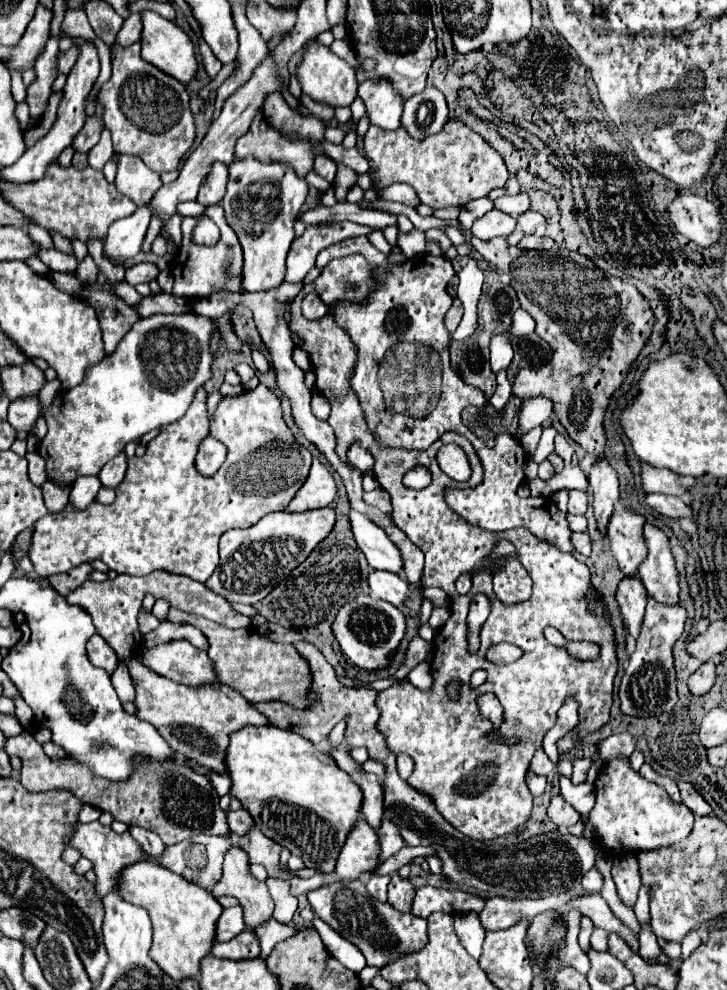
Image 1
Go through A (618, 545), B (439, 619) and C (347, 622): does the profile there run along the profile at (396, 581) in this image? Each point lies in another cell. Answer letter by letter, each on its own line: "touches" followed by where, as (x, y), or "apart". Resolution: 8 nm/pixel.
A: apart
B: apart
C: touches (385, 600)

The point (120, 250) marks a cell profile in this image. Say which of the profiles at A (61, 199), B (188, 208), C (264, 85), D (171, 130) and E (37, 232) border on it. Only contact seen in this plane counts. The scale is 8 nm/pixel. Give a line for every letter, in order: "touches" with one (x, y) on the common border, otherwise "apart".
A: touches (116, 220)
B: apart
C: touches (149, 210)
D: apart
E: apart

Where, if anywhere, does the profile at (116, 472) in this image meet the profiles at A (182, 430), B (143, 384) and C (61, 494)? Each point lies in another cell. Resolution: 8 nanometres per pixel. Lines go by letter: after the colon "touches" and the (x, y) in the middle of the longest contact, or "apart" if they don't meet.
A: touches (123, 477)
B: touches (109, 461)
C: apart

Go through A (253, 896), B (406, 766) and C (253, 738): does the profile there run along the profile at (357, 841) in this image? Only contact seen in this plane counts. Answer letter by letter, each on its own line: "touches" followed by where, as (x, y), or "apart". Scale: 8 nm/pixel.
A: apart
B: apart
C: touches (344, 842)

